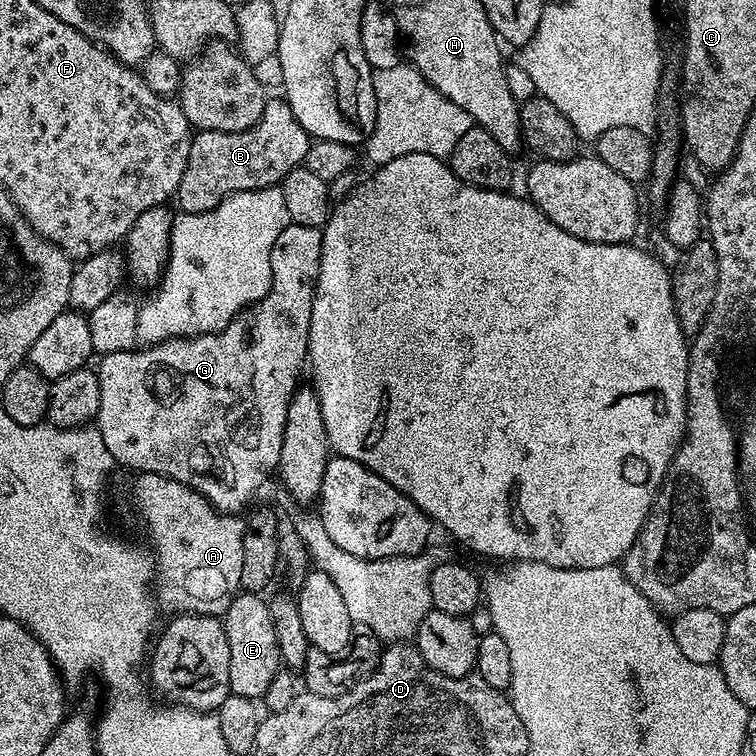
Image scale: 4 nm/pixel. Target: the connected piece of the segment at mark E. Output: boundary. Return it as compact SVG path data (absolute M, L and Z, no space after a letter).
M241 591L233 596L222 619L226 630L226 642L230 642L228 687L231 695L245 696L259 701L266 694L266 686L270 686L274 674L281 671L282 668L274 622L270 622L268 600L263 595Z

